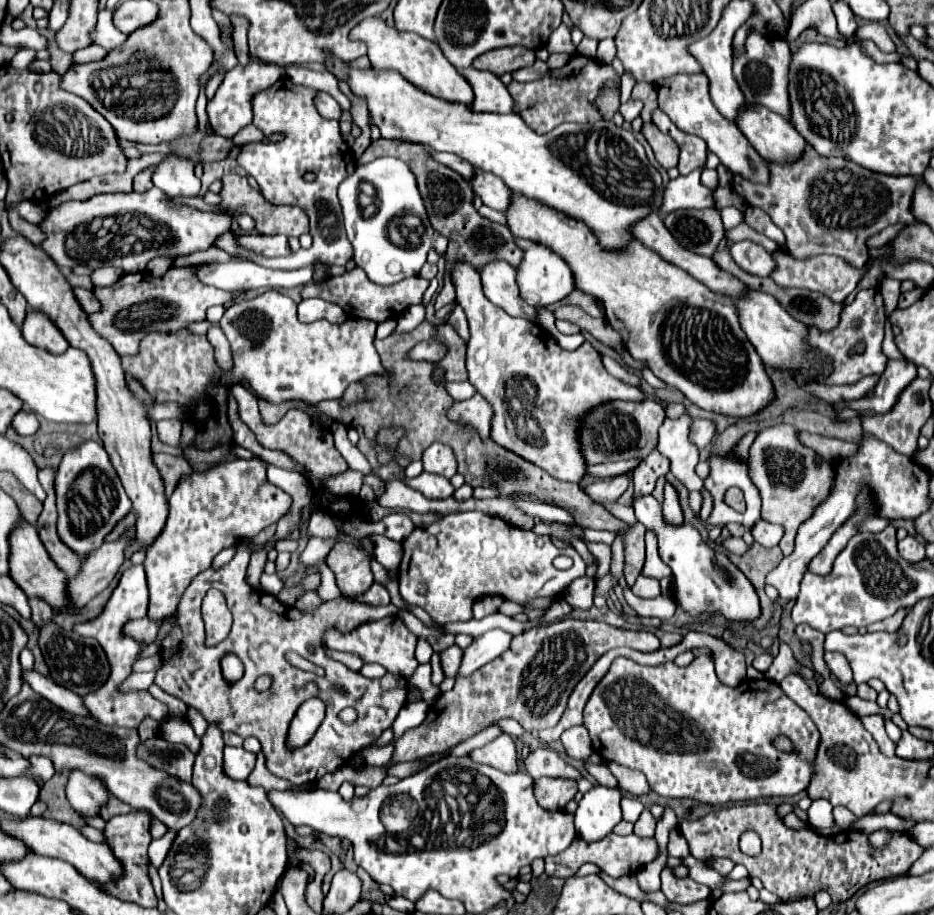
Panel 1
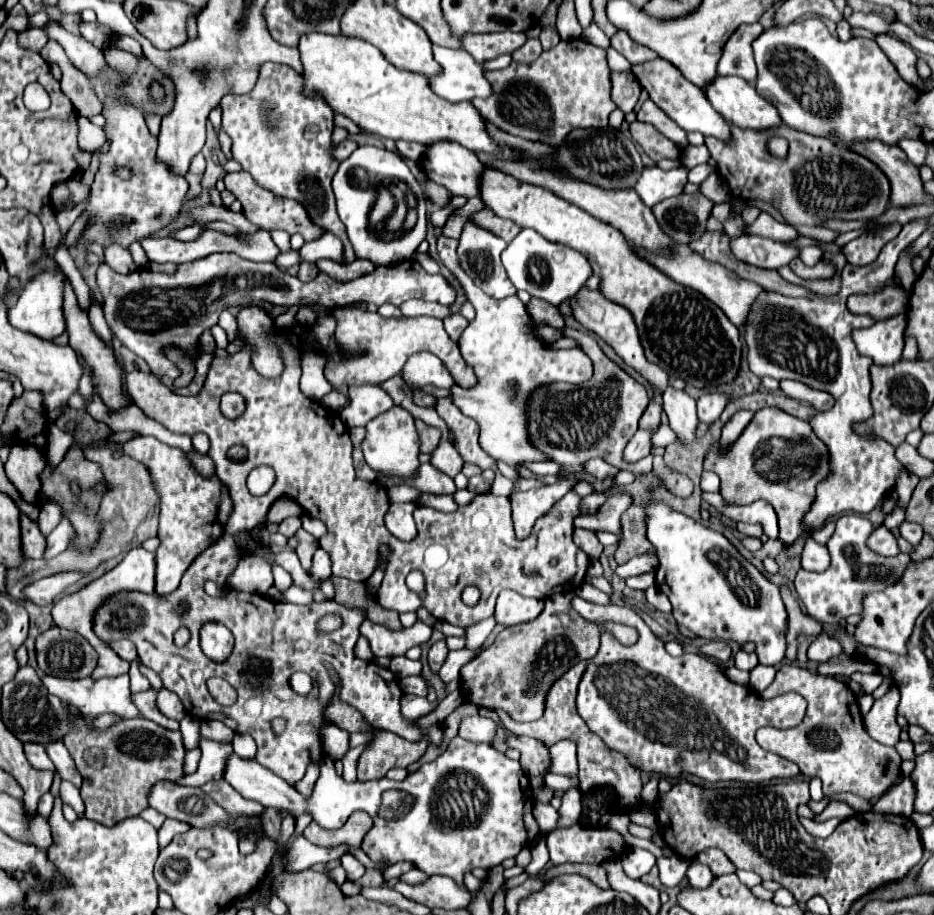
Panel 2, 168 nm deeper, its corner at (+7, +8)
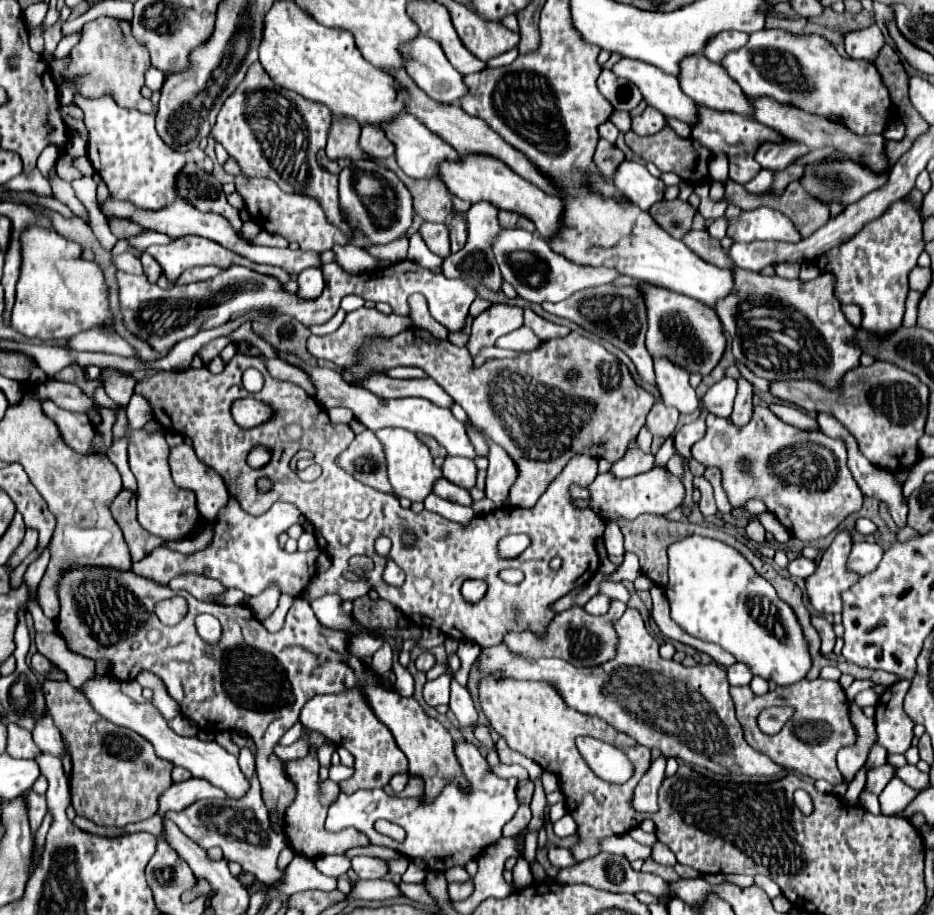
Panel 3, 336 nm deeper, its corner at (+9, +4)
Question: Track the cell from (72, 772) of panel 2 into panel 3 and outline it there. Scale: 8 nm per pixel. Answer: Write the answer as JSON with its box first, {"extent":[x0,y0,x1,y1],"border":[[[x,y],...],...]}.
{"extent":[32,712,64,756],"border":[[[46,712],[46,718],[38,720],[38,726],[34,726],[32,730],[34,742],[42,752],[50,752],[54,756],[62,756],[64,748],[62,748],[62,736],[60,730],[54,726],[54,720],[50,718],[50,714]]]}

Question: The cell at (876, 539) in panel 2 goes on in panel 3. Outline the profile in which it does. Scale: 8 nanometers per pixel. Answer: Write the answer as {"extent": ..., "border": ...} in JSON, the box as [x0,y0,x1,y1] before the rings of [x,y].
{"extent":[846,542,884,576],"border":[[[874,542],[854,544],[846,568],[852,570],[852,572],[858,574],[858,576],[868,574],[868,572],[872,572],[872,570],[880,564],[882,554],[884,554],[884,550],[882,550],[880,544],[874,544]]]}

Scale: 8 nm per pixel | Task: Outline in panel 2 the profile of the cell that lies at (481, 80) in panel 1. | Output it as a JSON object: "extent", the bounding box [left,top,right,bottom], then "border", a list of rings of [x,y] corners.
{"extent":[430,46,492,102],"border":[[[434,46],[434,58],[440,62],[442,72],[440,76],[430,78],[430,86],[440,98],[448,102],[464,102],[492,96],[492,84],[484,78],[484,66],[462,48]]]}

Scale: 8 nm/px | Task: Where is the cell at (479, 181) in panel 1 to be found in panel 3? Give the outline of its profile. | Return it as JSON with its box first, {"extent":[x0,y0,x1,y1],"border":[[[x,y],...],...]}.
{"extent":[376,112,458,178],"border":[[[408,112],[402,114],[398,122],[390,122],[390,126],[376,126],[376,128],[380,128],[386,134],[386,138],[390,138],[390,142],[396,148],[398,166],[412,178],[438,176],[438,166],[442,160],[458,160],[458,152],[450,144],[446,144],[442,138],[430,132],[422,122],[418,122],[418,118],[414,118]]]}

